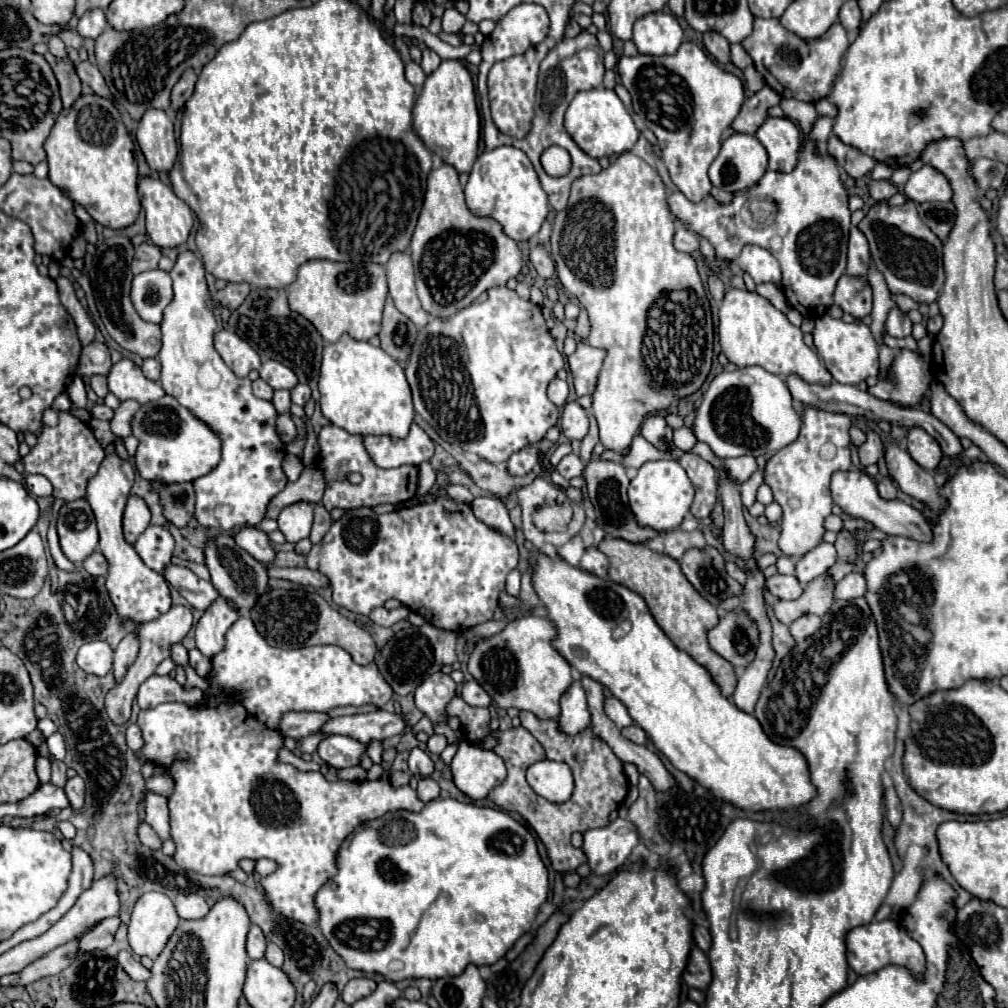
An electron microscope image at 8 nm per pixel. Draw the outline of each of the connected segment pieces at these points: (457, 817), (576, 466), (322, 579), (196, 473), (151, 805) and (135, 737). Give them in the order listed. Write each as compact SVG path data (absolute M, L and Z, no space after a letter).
M437 798L423 806L421 812L387 812L381 818L369 820L353 830L353 834L347 838L347 842L341 844L337 850L337 874L329 878L315 896L315 908L319 912L319 928L321 934L327 938L331 948L345 960L349 968L363 970L369 974L381 974L389 978L391 982L407 980L407 978L445 978L445 976L459 976L467 964L475 966L489 966L495 964L499 958L505 956L505 952L533 926L539 906L545 902L549 892L549 878L547 868L539 858L537 844L531 836L531 832L513 820L507 812L497 808L483 807L476 804L463 804L453 798Z
M569 454L569 456L561 458L561 462L557 464L557 472L559 472L561 476L565 476L567 480L571 480L571 478L583 474L583 462L581 462L579 456Z
M269 566L267 573L270 578L285 578L291 580L295 584L301 586L313 586L313 588L323 588L329 584L327 576L309 568L279 568L277 566Z
M173 396L143 404L133 418L133 436L141 442L135 454L135 466L145 480L165 480L167 484L193 482L209 474L221 460L221 438L217 432L195 418Z
M153 792L145 796L145 822L153 826L161 840L169 838L169 808L165 796Z
M129 724L127 728L127 746L131 750L139 750L143 748L143 738L141 738L141 730L137 724Z

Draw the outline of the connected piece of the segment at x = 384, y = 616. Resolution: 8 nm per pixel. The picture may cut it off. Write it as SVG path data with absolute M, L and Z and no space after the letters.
M405 606L403 608L397 608L397 610L387 610L387 608L375 608L369 618L379 624L379 626L393 626L400 620L406 619L410 613Z

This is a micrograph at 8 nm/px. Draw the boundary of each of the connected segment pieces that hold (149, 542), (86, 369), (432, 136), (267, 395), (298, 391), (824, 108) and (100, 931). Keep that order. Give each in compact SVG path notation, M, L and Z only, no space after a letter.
M149 526L139 536L133 548L149 568L163 574L163 568L169 564L173 556L173 546L175 546L175 540L165 526Z
M91 342L91 344L83 346L83 352L81 352L81 358L79 358L77 366L77 375L92 376L100 374L107 376L111 366L113 366L113 362L111 362L107 346L99 344L99 342Z
M443 60L441 66L427 76L413 106L413 130L431 152L439 154L443 162L455 166L457 172L471 170L478 156L479 110L471 74L461 60Z
M257 378L255 382L253 382L253 394L257 396L257 398L263 398L263 400L271 400L273 398L273 388L265 382L265 380L261 380L261 378Z
M297 384L291 390L291 402L295 402L297 406L305 406L305 402L309 402L311 398L311 388L307 384Z
M827 98L815 102L815 108L817 108L817 114L819 114L819 116L831 116L831 118L837 116L837 106L831 104Z
M105 918L99 922L99 926L95 926L93 930L89 930L77 946L77 956L89 952L89 950L97 950L97 948L107 948L113 944L113 934L119 926L119 918Z

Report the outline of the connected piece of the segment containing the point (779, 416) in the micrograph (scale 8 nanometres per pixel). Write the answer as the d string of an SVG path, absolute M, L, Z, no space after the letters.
M745 366L733 372L721 372L713 378L707 392L703 394L701 406L697 408L693 430L697 440L705 442L719 458L737 458L745 454L757 458L763 454L773 454L791 444L799 436L799 426L801 426L801 414L793 404L785 380L777 374L767 372L761 366Z

